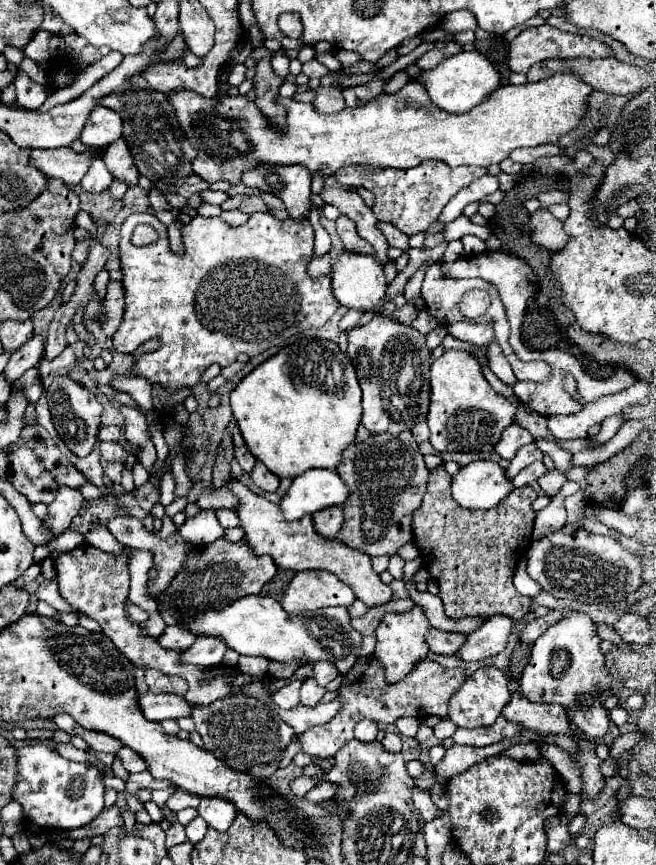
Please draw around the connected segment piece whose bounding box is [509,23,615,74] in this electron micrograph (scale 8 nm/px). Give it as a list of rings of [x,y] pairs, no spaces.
[[[541,25],[541,27],[531,27],[525,29],[517,39],[511,41],[509,45],[509,67],[515,73],[526,74],[531,65],[539,63],[539,61],[547,61],[547,59],[575,59],[575,57],[615,57],[615,53],[611,51],[611,47],[607,47],[605,43],[587,37],[587,35],[573,35],[573,33],[565,33],[559,31],[551,25]]]

